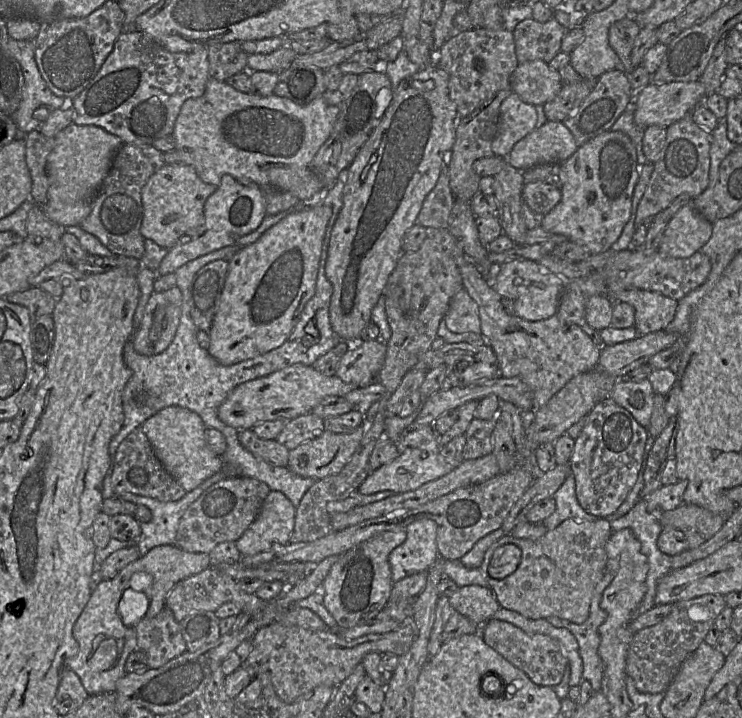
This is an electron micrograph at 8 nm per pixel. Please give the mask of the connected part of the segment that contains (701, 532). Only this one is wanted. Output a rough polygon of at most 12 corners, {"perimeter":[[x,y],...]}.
{"perimeter":[[682,504],[659,516],[662,528],[682,531],[688,549],[716,534],[726,518]]}

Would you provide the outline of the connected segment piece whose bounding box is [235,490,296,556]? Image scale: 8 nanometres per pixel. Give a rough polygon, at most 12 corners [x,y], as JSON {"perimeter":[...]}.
{"perimeter":[[270,490],[235,542],[243,556],[287,545],[296,508]]}

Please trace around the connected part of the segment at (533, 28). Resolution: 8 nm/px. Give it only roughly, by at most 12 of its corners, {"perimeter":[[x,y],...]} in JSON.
{"perimeter":[[554,16],[513,30],[518,62],[550,62],[567,31]]}

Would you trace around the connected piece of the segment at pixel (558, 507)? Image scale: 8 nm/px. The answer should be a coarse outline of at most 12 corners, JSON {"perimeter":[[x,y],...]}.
{"perimeter":[[567,476],[552,498],[555,511],[542,522],[553,530],[567,519],[597,519],[584,511]]}

